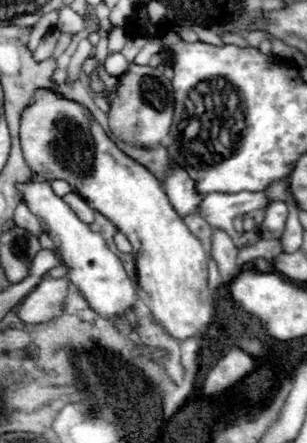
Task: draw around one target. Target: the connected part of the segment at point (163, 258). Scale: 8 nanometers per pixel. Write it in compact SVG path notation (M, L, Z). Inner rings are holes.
M46 89L36 91L34 103L22 115L20 141L24 159L34 173L46 181L68 181L72 191L82 195L92 209L108 217L128 237L136 257L138 289L142 293L138 297L150 309L152 319L174 339L200 337L214 315L208 289L208 255L170 205L158 179L122 153L86 107Z

